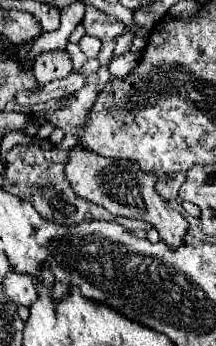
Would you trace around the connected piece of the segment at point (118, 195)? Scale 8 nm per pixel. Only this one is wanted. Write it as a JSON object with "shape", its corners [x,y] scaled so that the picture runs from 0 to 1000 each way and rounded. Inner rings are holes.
{"shape":[[[347,425],[319,436],[319,460],[301,471],[301,506],[366,569],[477,592],[532,627],[616,627],[699,645],[782,714],[819,714],[847,702],[847,679],[875,645],[829,610],[792,604],[764,575],[745,575],[745,564],[718,546],[736,512],[718,512],[708,494],[662,494],[634,471],[606,471],[597,460],[514,460],[431,442],[421,431]]]}

